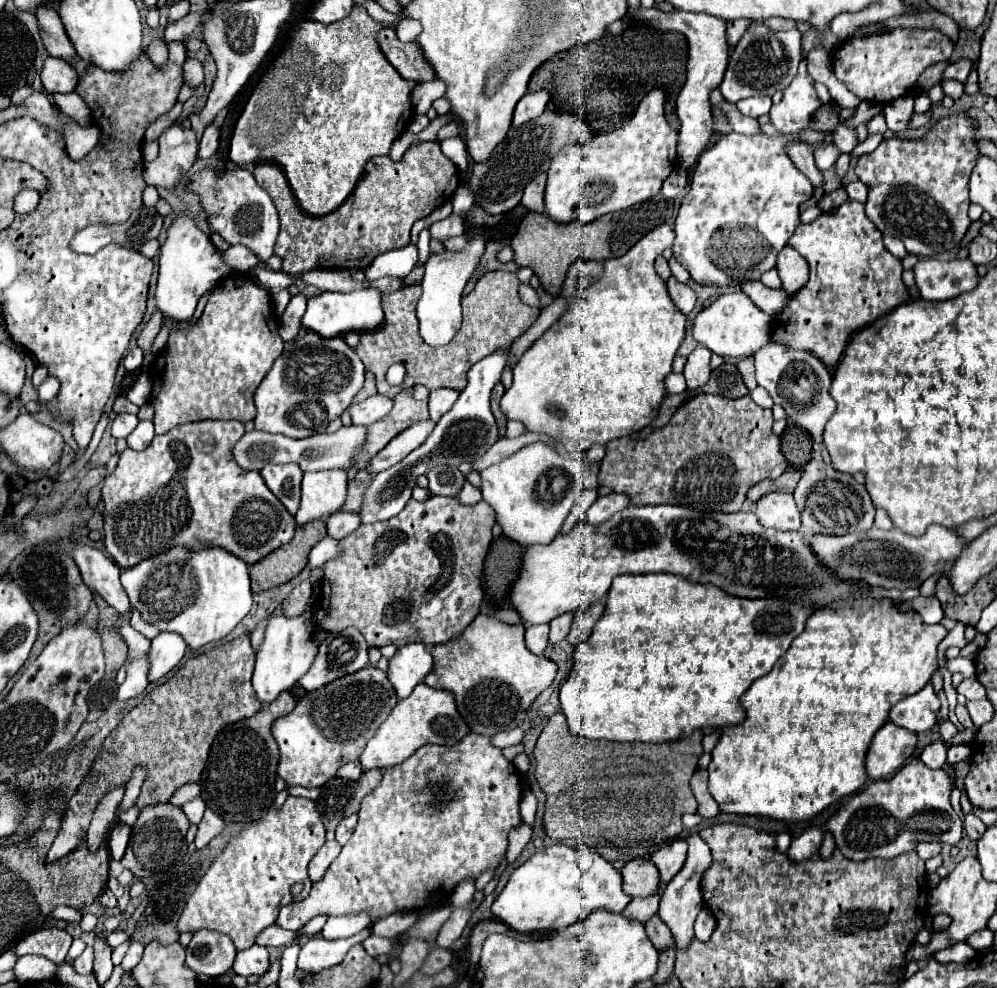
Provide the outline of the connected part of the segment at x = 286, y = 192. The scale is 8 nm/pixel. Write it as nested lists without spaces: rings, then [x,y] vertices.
[[[419,142],[413,144],[401,158],[401,162],[393,162],[389,156],[375,156],[365,164],[363,176],[357,182],[353,194],[337,208],[337,212],[331,212],[327,216],[307,216],[303,210],[299,210],[299,204],[295,196],[291,194],[291,186],[273,160],[267,160],[263,164],[253,166],[253,174],[259,182],[261,188],[269,192],[273,198],[277,210],[279,210],[279,220],[281,220],[281,230],[277,236],[275,244],[275,254],[283,260],[283,272],[287,274],[299,274],[305,270],[315,270],[315,268],[345,268],[345,270],[365,270],[371,266],[371,262],[389,250],[403,248],[409,244],[409,232],[411,226],[429,216],[437,206],[445,204],[455,188],[457,188],[457,166],[441,152],[439,142]]]

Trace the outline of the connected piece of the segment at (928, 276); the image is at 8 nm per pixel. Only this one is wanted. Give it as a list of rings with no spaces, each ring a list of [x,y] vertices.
[[[969,258],[947,262],[919,260],[913,272],[923,300],[949,300],[977,286],[977,270]]]

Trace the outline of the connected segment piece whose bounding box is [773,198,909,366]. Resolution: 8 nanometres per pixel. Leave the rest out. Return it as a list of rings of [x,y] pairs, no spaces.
[[[845,200],[833,212],[825,212],[817,216],[809,224],[799,224],[795,234],[789,240],[789,246],[795,248],[811,266],[811,278],[797,294],[791,296],[787,308],[775,316],[773,320],[773,340],[785,344],[791,350],[807,350],[813,352],[823,364],[833,366],[839,362],[849,338],[861,328],[873,324],[879,316],[889,310],[905,304],[909,300],[907,288],[901,280],[903,268],[901,260],[897,260],[885,246],[881,232],[865,218],[863,202]]]

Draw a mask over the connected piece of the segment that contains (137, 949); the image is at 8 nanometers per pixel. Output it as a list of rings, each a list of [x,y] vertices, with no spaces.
[[[131,940],[131,946],[129,946],[129,950],[127,950],[127,954],[125,954],[125,958],[123,958],[121,966],[123,966],[125,970],[133,970],[133,968],[139,964],[141,954],[143,954],[143,944],[141,944],[141,942]]]

